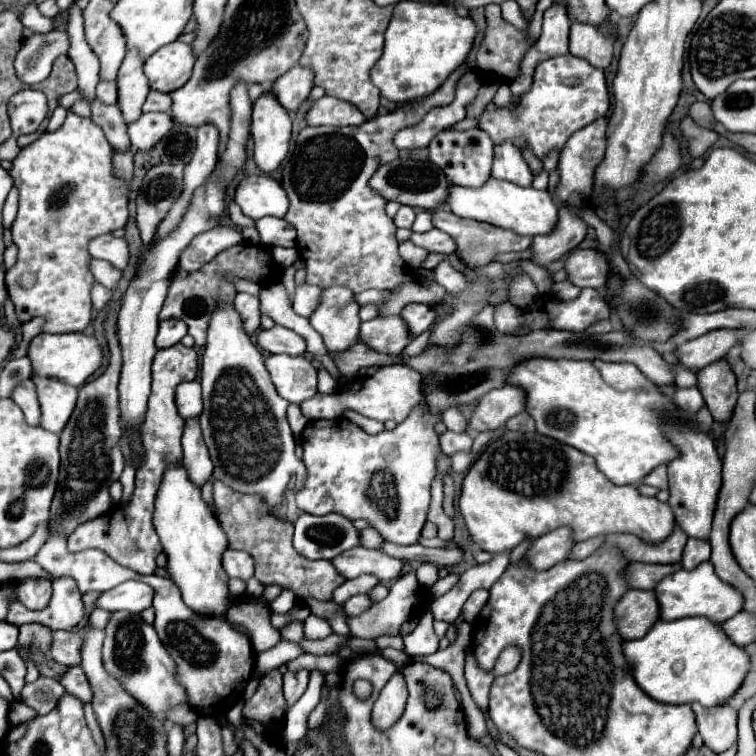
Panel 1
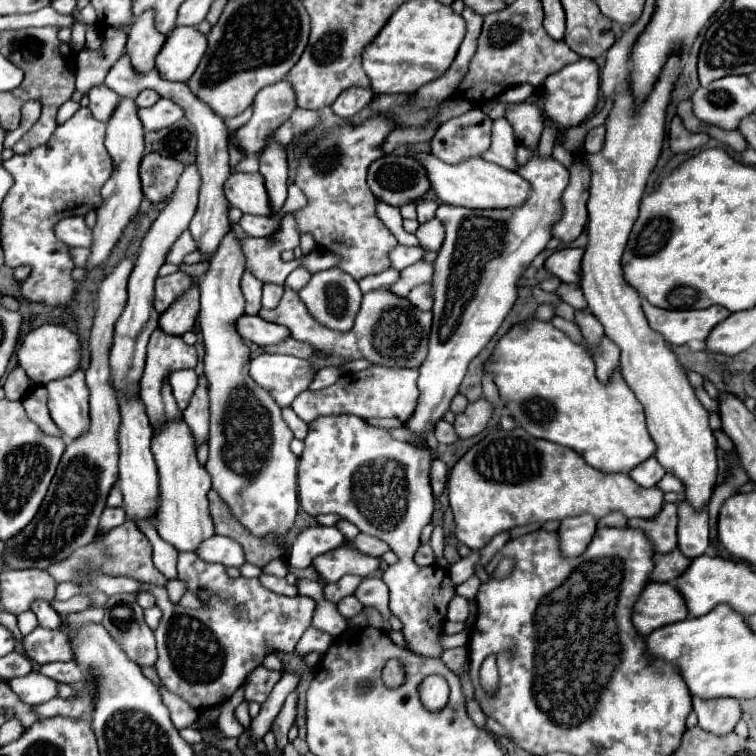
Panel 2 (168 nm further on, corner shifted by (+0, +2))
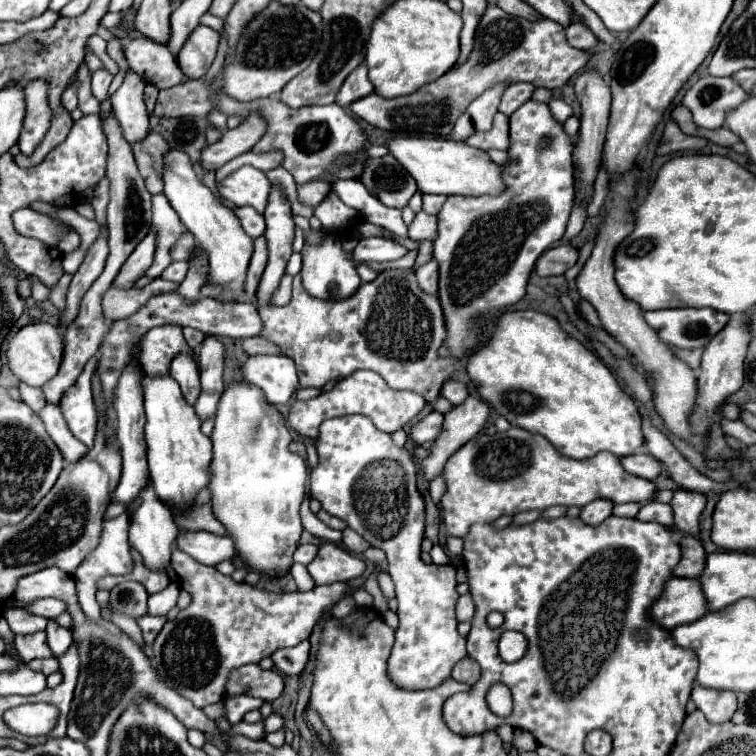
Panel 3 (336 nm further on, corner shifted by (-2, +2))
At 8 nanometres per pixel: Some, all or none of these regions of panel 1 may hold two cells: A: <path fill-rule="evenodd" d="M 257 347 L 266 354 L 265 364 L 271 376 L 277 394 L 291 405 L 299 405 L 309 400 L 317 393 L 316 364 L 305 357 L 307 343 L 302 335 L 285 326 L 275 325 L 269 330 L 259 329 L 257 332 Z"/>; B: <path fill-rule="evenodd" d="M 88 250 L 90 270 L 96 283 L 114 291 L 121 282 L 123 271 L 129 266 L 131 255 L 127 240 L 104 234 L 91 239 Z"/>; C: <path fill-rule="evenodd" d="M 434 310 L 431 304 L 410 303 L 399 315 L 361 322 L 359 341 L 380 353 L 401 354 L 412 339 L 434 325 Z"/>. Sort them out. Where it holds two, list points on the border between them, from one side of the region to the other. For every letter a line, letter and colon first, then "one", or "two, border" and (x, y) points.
A: two, border (266, 354), (283, 352), (291, 355), (304, 355)
B: two, border (91, 259), (104, 259), (122, 271)
C: two, border (399, 314), (406, 327), (411, 339)

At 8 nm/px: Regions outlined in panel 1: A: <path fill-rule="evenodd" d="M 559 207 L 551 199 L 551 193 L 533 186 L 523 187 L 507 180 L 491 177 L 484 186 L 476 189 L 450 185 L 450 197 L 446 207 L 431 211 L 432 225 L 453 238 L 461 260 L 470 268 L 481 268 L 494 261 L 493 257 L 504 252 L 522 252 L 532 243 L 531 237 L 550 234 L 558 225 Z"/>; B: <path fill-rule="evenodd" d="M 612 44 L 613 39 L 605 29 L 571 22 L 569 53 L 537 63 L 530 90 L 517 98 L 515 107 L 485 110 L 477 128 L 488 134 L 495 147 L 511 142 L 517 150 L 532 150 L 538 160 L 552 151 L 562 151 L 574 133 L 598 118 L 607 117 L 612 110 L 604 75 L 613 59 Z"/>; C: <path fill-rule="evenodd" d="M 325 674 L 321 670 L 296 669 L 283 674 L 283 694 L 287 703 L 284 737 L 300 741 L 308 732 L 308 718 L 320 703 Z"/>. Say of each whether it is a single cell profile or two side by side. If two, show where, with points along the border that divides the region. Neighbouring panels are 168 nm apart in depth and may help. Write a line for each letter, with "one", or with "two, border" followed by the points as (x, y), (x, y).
A: two, border (445, 207), (460, 217), (484, 221), (492, 226), (509, 229), (519, 235), (530, 237)
B: two, border (569, 53), (585, 59), (603, 71)
C: two, border (309, 671), (306, 689), (288, 708)

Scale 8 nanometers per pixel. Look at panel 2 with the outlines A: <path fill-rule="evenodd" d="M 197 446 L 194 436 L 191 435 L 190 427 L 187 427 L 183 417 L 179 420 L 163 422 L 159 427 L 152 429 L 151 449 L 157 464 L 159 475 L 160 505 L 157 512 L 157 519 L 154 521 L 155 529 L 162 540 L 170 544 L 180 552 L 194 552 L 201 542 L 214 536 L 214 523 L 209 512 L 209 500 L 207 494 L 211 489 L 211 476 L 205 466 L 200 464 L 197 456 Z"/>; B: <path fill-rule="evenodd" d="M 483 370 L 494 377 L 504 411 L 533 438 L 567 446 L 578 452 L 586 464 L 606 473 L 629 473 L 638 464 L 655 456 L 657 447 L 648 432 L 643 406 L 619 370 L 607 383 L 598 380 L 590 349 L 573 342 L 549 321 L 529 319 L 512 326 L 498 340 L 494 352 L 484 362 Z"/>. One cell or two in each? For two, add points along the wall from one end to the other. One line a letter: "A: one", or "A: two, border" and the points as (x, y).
A: one
B: one

